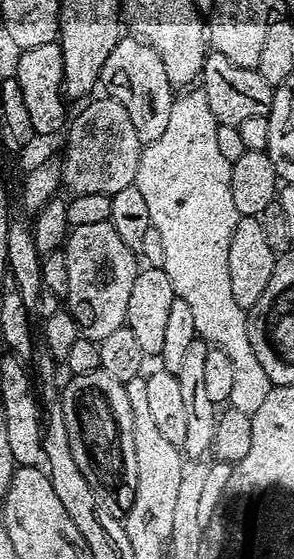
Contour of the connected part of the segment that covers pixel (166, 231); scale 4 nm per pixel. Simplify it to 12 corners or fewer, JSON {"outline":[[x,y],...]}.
{"outline":[[203,88],[170,107],[134,184],[197,334],[230,355],[227,404],[274,386],[230,288],[241,218]]}

